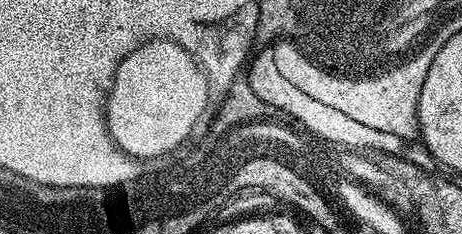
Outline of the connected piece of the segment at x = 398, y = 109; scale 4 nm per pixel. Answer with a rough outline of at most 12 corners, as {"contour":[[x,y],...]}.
{"contour":[[291,39],[280,72],[373,130],[417,135],[432,55],[384,80],[332,80]]}

